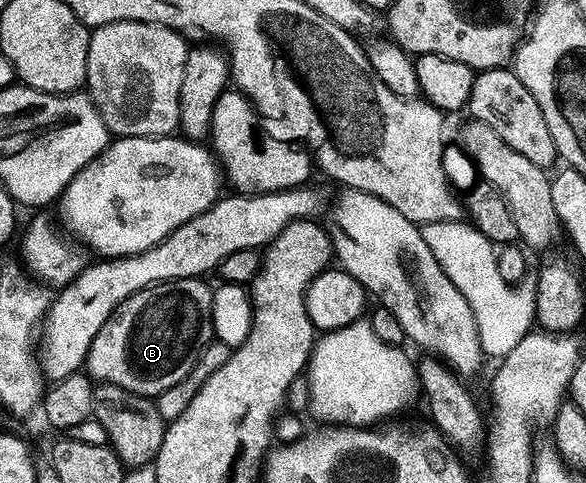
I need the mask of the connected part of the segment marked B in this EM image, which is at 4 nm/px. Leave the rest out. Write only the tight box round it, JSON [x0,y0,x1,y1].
[85,278,215,397]

